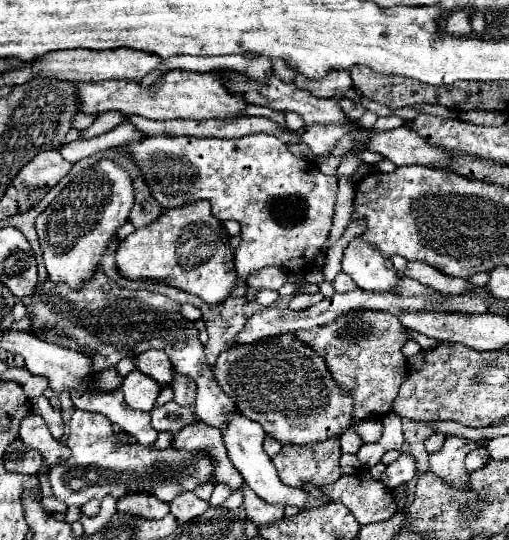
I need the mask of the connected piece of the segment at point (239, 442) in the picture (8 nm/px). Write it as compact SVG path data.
M234 412L228 422L228 428L222 432L222 438L224 438L224 446L228 450L228 458L232 460L236 470L244 476L248 488L252 488L262 500L266 500L270 504L280 504L280 506L296 506L300 510L306 508L310 494L304 488L286 486L284 482L280 482L278 472L274 470L272 458L262 450L262 442L266 438L266 434L264 434L262 426L258 426L258 422L250 422L240 412Z

